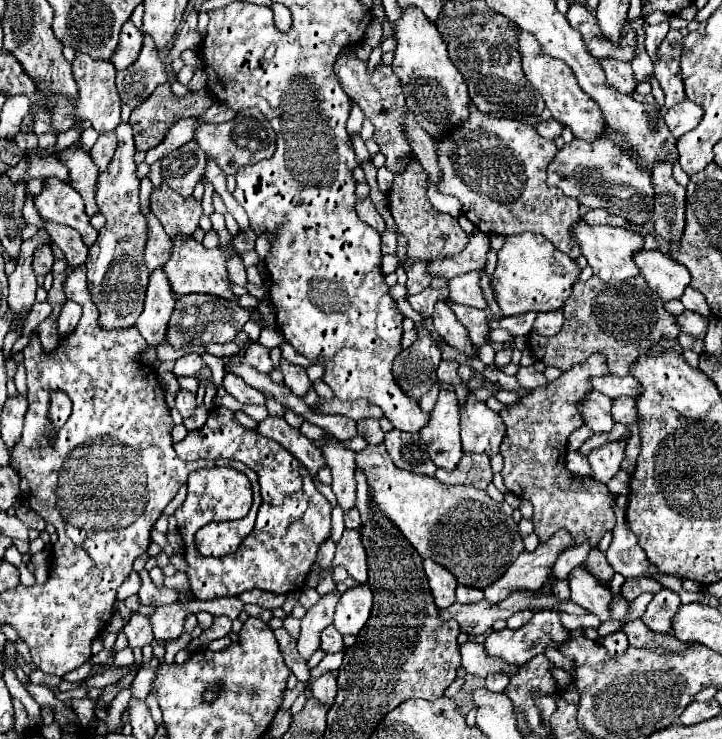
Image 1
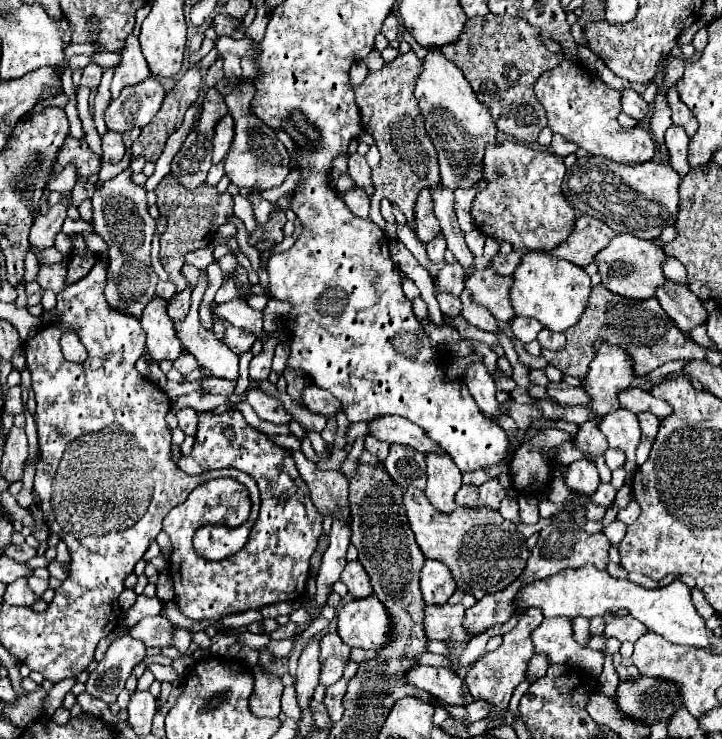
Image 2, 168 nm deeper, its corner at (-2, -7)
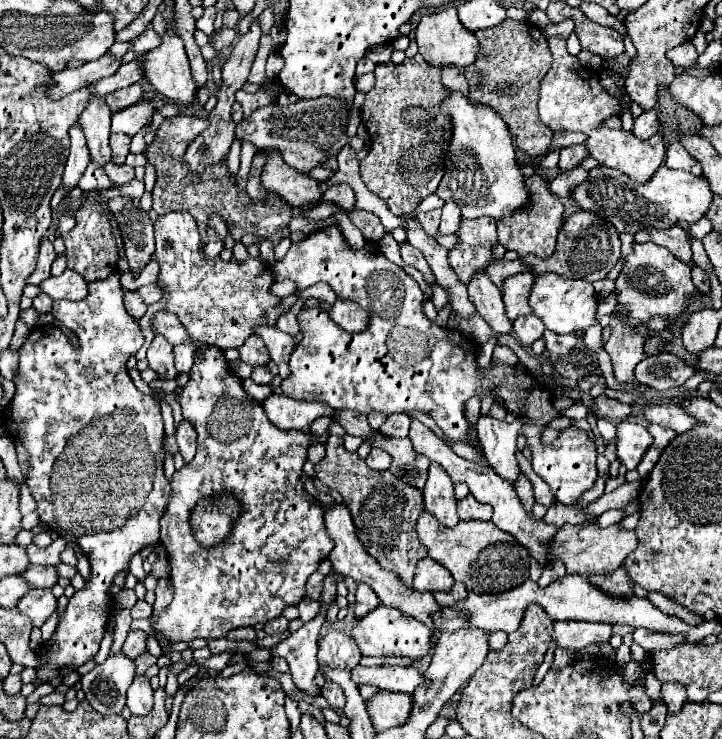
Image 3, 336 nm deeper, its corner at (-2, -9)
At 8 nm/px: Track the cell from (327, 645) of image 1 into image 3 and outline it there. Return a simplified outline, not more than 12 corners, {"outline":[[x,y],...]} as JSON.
{"outline":[[329,632],[319,642],[325,668],[353,670],[361,652],[351,636]]}

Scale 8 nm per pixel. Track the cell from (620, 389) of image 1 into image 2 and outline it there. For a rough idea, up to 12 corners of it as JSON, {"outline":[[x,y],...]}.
{"outline":[[629,388],[619,394],[623,408],[651,412],[659,420],[673,410],[647,390]]}

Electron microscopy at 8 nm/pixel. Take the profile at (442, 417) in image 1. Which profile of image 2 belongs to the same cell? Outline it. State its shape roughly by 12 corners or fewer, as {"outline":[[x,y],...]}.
{"outline":[[427,454],[427,498],[451,514],[461,470],[447,454]]}

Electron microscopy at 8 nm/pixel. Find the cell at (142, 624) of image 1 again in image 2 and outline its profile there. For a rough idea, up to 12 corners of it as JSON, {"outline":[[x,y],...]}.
{"outline":[[117,638],[89,674],[87,692],[115,704],[145,646]]}

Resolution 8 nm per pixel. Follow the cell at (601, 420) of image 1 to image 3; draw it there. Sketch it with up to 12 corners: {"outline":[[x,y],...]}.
{"outline":[[617,424],[619,460],[633,470],[653,438],[643,424]]}

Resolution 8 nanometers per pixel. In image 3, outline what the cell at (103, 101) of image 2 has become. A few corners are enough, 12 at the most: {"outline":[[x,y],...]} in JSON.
{"outline":[[167,22],[157,48],[139,56],[157,92],[191,106],[197,86],[183,40]]}

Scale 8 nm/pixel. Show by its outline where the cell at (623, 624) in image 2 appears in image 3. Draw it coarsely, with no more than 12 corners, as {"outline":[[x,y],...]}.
{"outline":[[635,628],[633,642],[647,652],[681,644],[677,634]]}

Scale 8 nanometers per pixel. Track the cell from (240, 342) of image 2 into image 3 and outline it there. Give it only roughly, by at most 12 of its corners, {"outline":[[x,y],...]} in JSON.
{"outline":[[249,336],[239,348],[241,362],[249,366],[271,360],[259,336]]}

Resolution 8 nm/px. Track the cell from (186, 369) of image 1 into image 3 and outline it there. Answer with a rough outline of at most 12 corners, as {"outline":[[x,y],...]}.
{"outline":[[179,344],[175,352],[177,372],[189,372],[195,358],[193,344]]}

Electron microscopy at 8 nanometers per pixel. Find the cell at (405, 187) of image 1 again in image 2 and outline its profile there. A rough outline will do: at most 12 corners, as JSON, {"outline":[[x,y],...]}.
{"outline":[[429,190],[417,198],[417,238],[431,242],[441,232]]}

